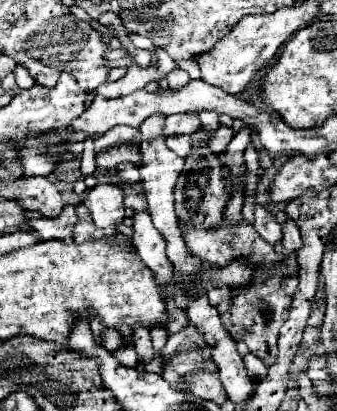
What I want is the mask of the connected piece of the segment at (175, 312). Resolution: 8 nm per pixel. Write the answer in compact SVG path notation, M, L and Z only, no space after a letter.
M167 294L167 314L169 314L169 318L167 318L165 326L169 332L175 334L187 326L187 312L173 302L171 294Z

